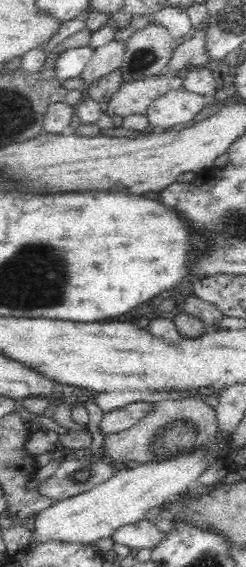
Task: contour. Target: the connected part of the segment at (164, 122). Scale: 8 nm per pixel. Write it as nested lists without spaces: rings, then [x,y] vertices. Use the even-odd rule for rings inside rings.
[[[184,86],[169,91],[156,98],[148,107],[149,125],[158,131],[192,121],[205,107],[206,102],[204,95],[190,93]]]

